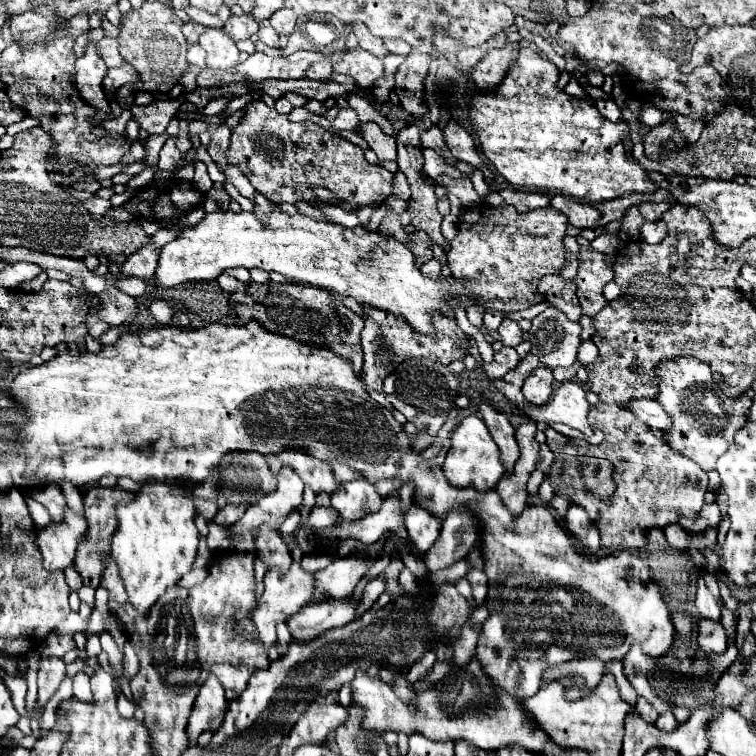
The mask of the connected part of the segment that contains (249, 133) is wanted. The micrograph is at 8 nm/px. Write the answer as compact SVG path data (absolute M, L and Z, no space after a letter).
M252 100L244 106L244 116L232 130L232 144L226 152L232 166L248 176L252 186L272 202L318 202L314 188L322 186L344 198L336 206L346 212L356 212L362 206L374 206L380 196L392 194L394 174L382 166L364 160L362 148L326 132L314 122L292 122L288 114L278 114L266 108L262 100Z

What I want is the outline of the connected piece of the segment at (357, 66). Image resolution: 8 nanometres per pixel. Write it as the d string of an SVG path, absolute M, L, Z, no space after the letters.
M360 46L346 50L342 60L334 64L334 72L352 76L360 90L372 88L374 82L382 76L382 70L384 70L382 60L378 60L370 52L362 50Z

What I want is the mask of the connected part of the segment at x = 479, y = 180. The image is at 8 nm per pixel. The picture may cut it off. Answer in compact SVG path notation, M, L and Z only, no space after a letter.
M476 169L470 179L474 186L474 189L476 190L480 198L484 200L489 194L490 190L483 177L483 172L480 169Z

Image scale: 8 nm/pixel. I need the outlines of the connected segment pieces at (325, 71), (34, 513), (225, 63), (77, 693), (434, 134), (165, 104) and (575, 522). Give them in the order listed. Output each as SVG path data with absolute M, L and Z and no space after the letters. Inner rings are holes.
M320 60L306 70L306 78L312 80L328 80L330 74L332 74L332 64L328 60Z
M29 496L25 497L25 501L36 527L42 528L42 526L47 526L52 522L48 511L41 503Z
M208 28L200 36L200 46L206 50L206 66L214 70L228 70L238 64L238 48L232 38L220 28Z
M78 672L74 676L74 698L92 702L92 690L90 690L90 676L86 672Z
M432 126L430 130L424 132L424 138L420 136L420 148L436 148L436 146L444 146L444 138L442 138L442 130L438 126ZM428 134L428 138L426 138Z
M156 100L148 106L132 104L132 120L140 126L142 132L148 134L164 134L168 122L174 118L176 110L180 108L180 100Z
M572 504L568 508L568 512L566 512L566 528L572 534L576 534L588 550L598 550L600 532L598 532L596 524L588 518L588 514L586 514L586 510L582 506Z

